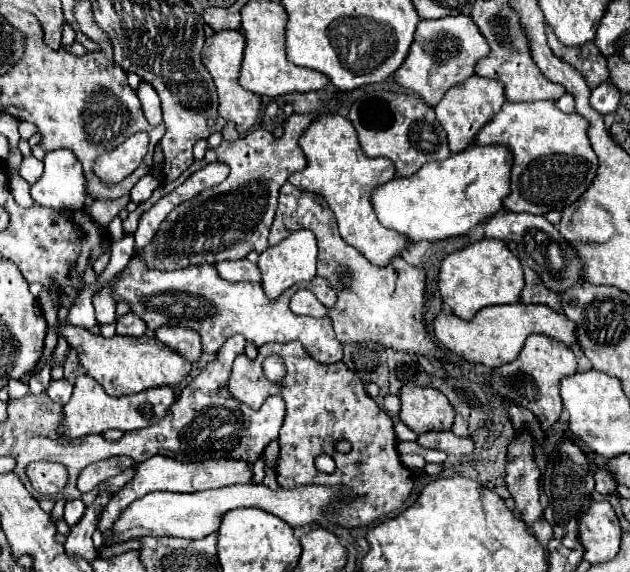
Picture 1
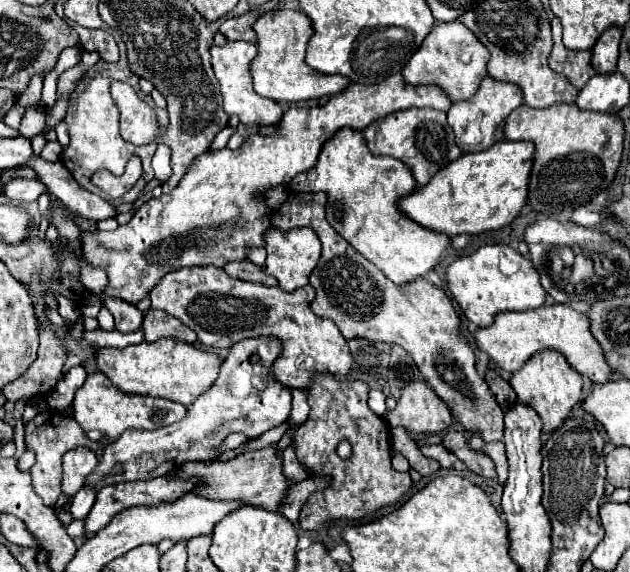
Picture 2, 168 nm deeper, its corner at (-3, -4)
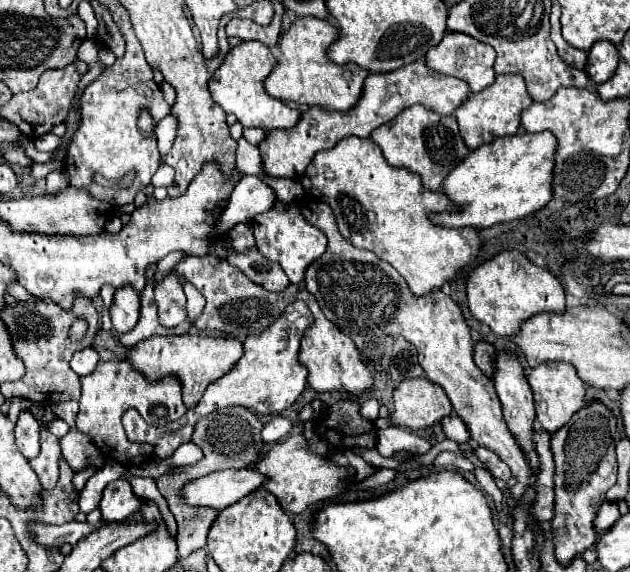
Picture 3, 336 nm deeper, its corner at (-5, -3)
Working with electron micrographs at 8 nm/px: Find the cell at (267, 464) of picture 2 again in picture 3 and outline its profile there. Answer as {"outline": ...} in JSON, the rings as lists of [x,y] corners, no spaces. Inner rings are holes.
{"outline":[[[287,436],[285,440],[279,440],[261,460],[257,460],[257,464],[253,468],[259,470],[259,474],[263,474],[267,478],[265,484],[259,488],[271,492],[287,514],[299,514],[309,504],[337,496],[341,492],[341,488],[347,484],[349,476],[355,474],[351,468],[337,466],[337,464],[309,452],[305,436]]]}

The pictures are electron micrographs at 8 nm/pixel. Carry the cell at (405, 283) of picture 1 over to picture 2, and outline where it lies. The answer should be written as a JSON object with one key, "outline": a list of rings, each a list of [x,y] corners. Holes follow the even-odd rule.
{"outline":[[[323,193],[291,195],[287,203],[271,215],[271,223],[279,229],[287,231],[305,225],[315,229],[323,243],[319,265],[309,275],[309,285],[317,293],[313,301],[315,313],[331,319],[345,339],[359,337],[401,345],[413,357],[429,387],[449,405],[453,417],[467,433],[475,433],[483,441],[501,441],[503,411],[475,369],[473,347],[461,335],[461,319],[451,299],[423,277],[403,287],[389,281],[371,261],[327,225],[325,201],[327,197]]]}

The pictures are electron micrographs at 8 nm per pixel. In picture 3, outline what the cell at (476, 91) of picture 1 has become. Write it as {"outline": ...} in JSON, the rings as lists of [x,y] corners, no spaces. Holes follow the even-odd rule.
{"outline":[[[503,74],[503,76],[497,76],[489,88],[477,94],[471,94],[453,114],[457,118],[465,144],[471,150],[475,150],[483,144],[491,144],[495,138],[503,138],[519,132],[519,124],[521,124],[519,114],[531,104],[533,100],[525,90],[525,80],[519,74]]]}

